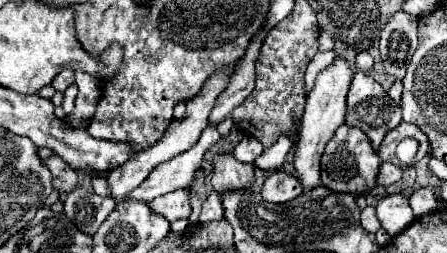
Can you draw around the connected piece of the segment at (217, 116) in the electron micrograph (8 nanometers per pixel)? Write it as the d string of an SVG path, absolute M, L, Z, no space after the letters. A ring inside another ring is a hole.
M267 28L263 30L263 36L257 36L255 40L251 40L243 60L239 62L239 68L235 70L235 76L231 78L227 90L223 90L215 102L215 108L209 116L209 122L213 124L219 124L235 106L239 106L249 94L251 90L255 88L255 62L257 62L257 56L261 52L261 46L263 46L263 40L267 36Z

